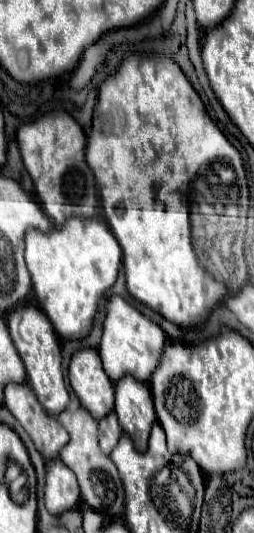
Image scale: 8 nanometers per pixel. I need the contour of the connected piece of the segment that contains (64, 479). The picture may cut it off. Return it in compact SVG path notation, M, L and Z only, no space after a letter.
M60 462L46 464L46 488L44 488L44 502L50 514L60 514L74 508L80 500L80 490L76 476Z

